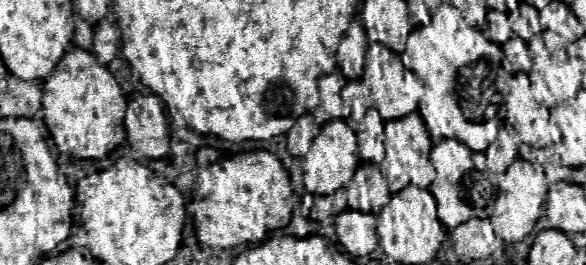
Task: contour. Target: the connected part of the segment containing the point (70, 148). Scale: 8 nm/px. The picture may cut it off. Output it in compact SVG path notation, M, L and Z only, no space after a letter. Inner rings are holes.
M72 47L48 75L42 95L42 111L48 131L62 155L78 159L100 159L108 155L120 141L120 125L126 111L126 101L120 95L110 73L94 63L88 51Z

